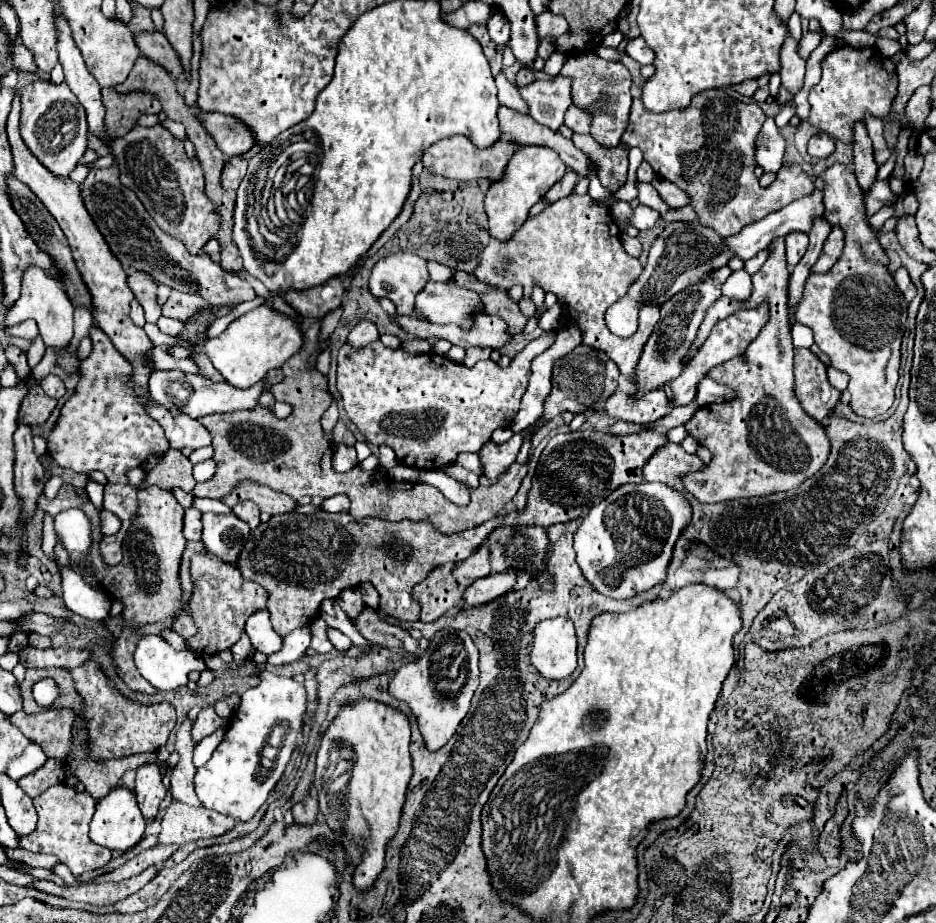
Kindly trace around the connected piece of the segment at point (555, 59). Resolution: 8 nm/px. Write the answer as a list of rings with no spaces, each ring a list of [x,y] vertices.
[[[554,52],[548,60],[546,60],[546,66],[544,66],[544,72],[550,74],[550,76],[556,76],[560,72],[560,66],[566,62],[568,54],[560,54],[560,52]]]

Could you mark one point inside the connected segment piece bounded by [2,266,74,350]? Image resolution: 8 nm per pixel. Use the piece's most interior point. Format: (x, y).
(42, 298)

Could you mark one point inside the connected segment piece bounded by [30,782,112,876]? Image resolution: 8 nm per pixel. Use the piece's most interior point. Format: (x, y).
(64, 815)

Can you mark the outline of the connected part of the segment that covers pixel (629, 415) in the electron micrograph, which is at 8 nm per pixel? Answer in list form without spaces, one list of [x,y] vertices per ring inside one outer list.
[[[664,390],[648,392],[646,396],[634,400],[630,392],[616,392],[610,396],[608,402],[604,402],[602,410],[606,410],[610,416],[616,416],[624,422],[638,422],[638,424],[652,424],[666,416],[668,412],[668,398]]]

